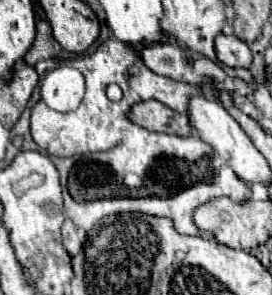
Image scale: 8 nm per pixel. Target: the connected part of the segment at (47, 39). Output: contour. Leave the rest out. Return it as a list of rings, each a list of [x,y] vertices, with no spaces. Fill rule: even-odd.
[[[44,20],[36,22],[36,40],[32,42],[32,48],[28,48],[28,52],[24,56],[24,62],[28,66],[34,66],[38,60],[60,56],[60,52],[62,52],[62,46],[52,36],[50,24],[44,22]]]

